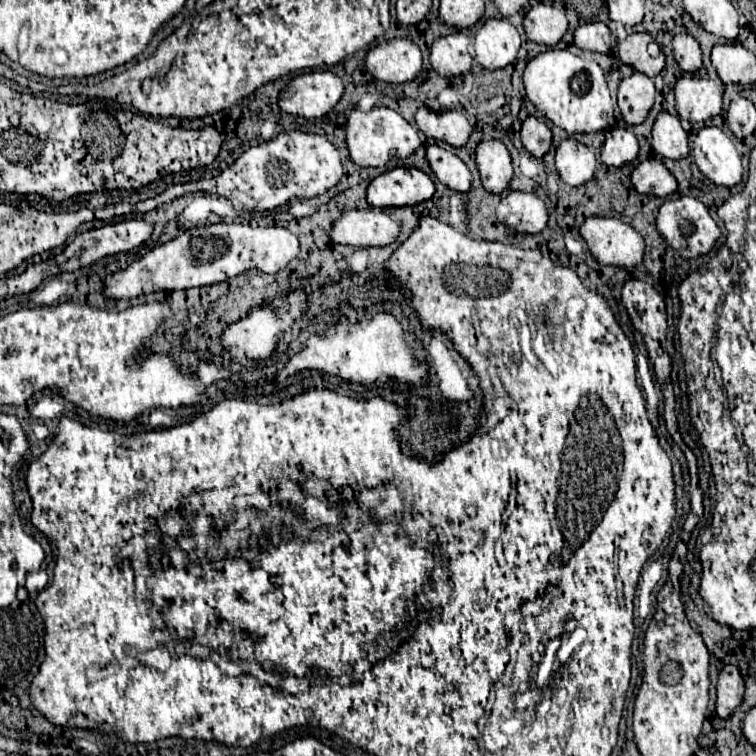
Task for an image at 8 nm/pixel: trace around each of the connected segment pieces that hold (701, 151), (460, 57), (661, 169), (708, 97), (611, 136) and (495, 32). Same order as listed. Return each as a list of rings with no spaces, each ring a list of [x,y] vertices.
[[[705,126],[695,134],[693,158],[711,182],[721,186],[735,186],[741,182],[741,156],[735,144],[717,126]]]
[[[463,32],[437,38],[431,46],[429,60],[439,76],[459,76],[469,72],[473,62],[469,54],[469,38]]]
[[[643,160],[633,172],[631,182],[639,194],[653,194],[653,196],[669,196],[677,190],[675,176],[665,168],[661,160]]]
[[[681,76],[675,84],[675,110],[683,120],[705,122],[721,112],[723,88],[711,78]]]
[[[613,128],[607,132],[607,138],[601,148],[601,162],[607,166],[623,166],[637,158],[639,144],[633,132],[625,128]]]
[[[489,18],[475,34],[475,60],[487,70],[497,70],[515,60],[519,46],[521,36],[513,24]]]

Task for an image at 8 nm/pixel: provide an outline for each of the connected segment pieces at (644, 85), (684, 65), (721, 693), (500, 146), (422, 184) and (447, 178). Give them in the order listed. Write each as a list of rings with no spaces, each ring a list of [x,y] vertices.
[[[641,72],[623,78],[617,90],[617,102],[623,120],[631,126],[641,124],[655,102],[655,92],[657,90],[653,86],[653,80]]]
[[[675,34],[673,38],[673,56],[681,70],[685,72],[697,72],[701,64],[701,48],[699,42],[691,34]]]
[[[733,664],[723,666],[717,680],[717,716],[729,718],[743,700],[743,678]]]
[[[481,140],[475,150],[475,164],[487,192],[501,194],[513,178],[511,156],[501,140]]]
[[[395,166],[379,174],[367,186],[367,202],[375,208],[413,206],[429,200],[433,194],[433,180],[425,172],[405,166]]]
[[[437,144],[427,146],[425,158],[441,184],[445,184],[447,188],[451,188],[455,192],[471,190],[471,174],[461,158],[457,158],[455,154],[451,154],[449,150],[445,150]]]

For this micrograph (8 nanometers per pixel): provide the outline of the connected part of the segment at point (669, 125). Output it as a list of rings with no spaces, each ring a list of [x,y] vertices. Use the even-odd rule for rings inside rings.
[[[661,112],[655,118],[653,124],[653,150],[659,156],[671,158],[671,160],[679,160],[685,158],[689,148],[687,148],[687,132],[681,128],[679,118],[669,114],[669,112]]]

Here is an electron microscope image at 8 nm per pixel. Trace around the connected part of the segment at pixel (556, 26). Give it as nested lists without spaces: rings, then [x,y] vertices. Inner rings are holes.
[[[535,4],[525,14],[523,28],[529,40],[547,44],[547,46],[555,46],[567,32],[567,18],[555,6]]]

